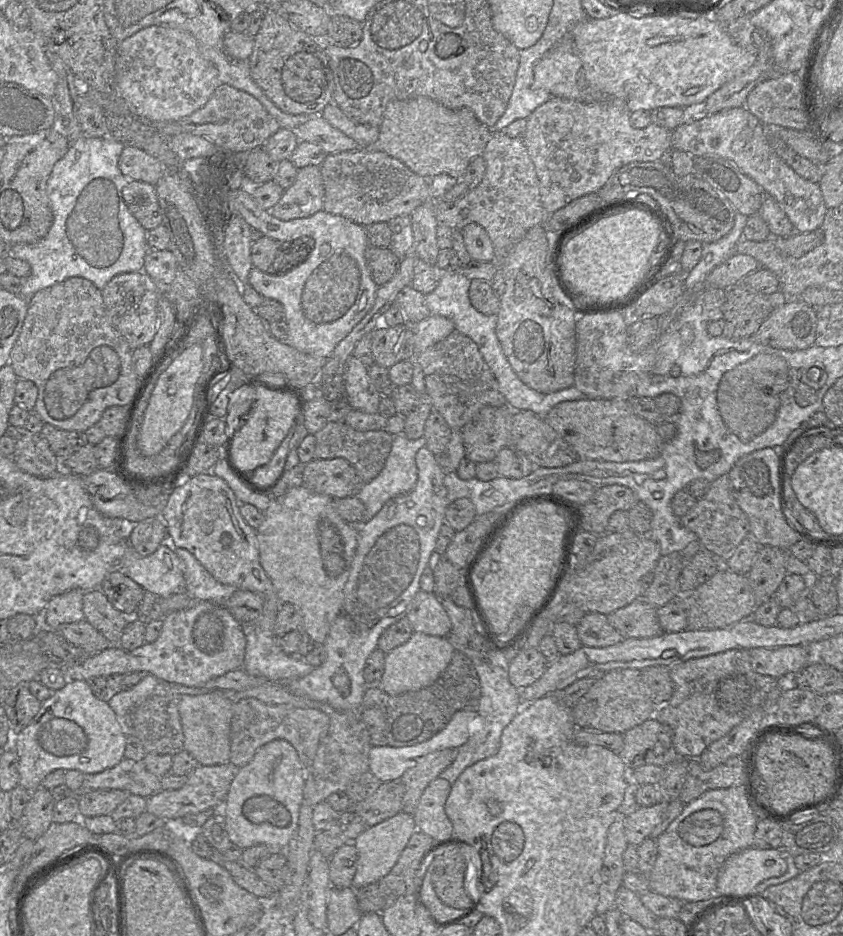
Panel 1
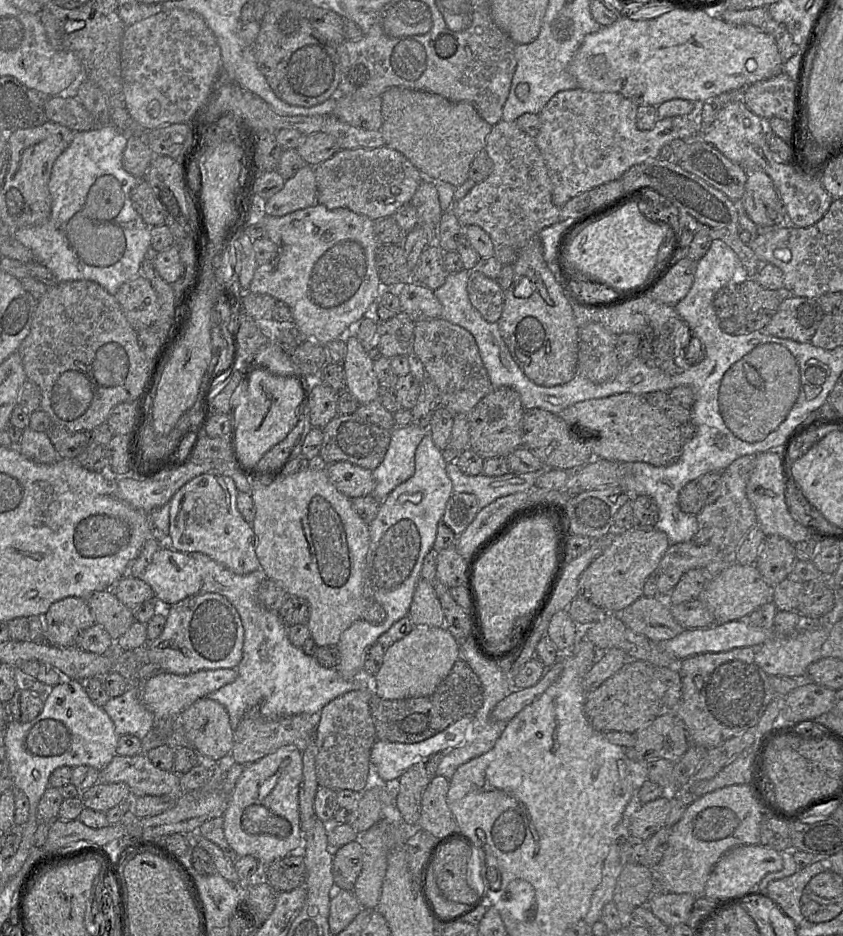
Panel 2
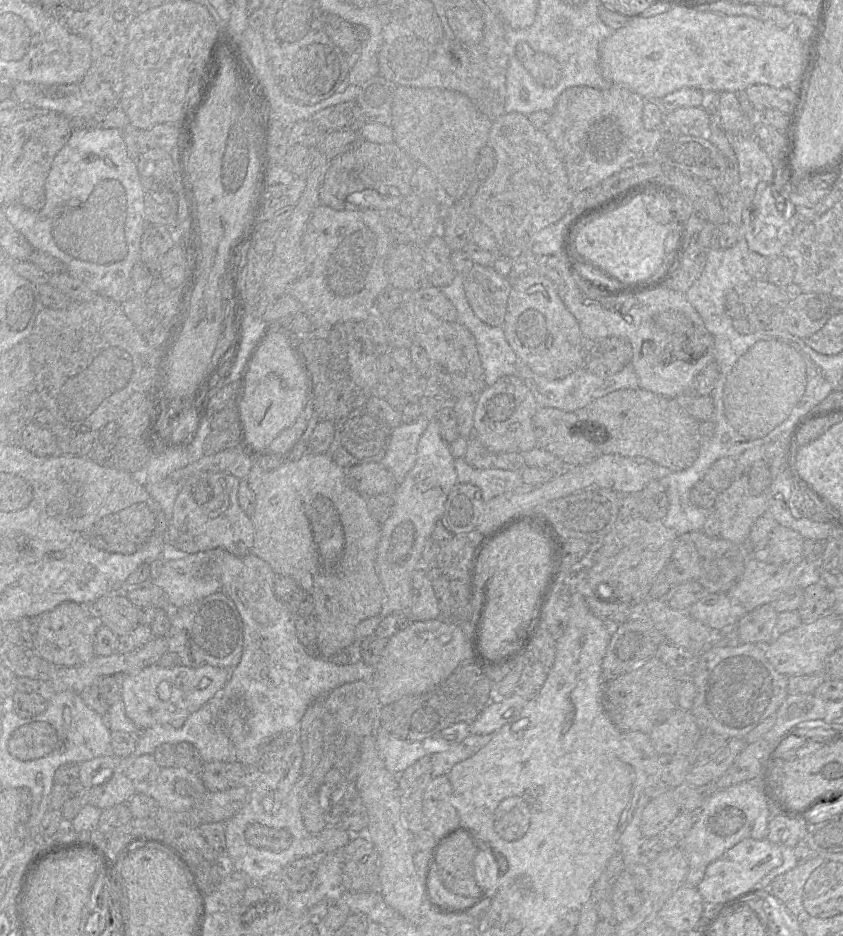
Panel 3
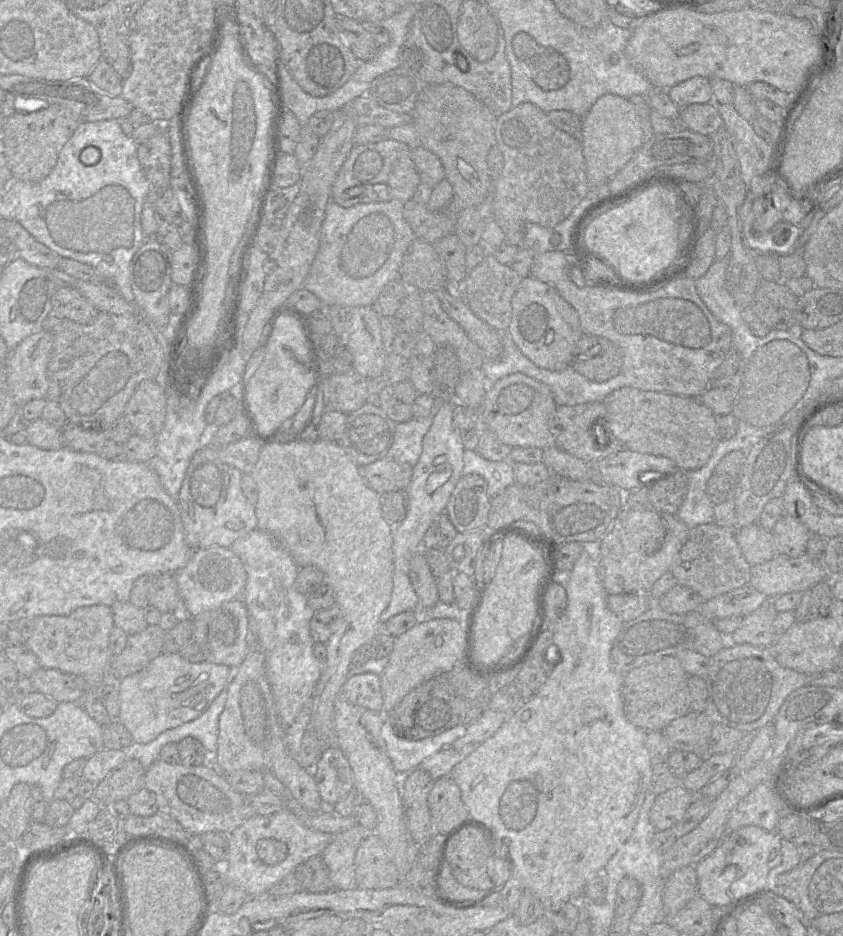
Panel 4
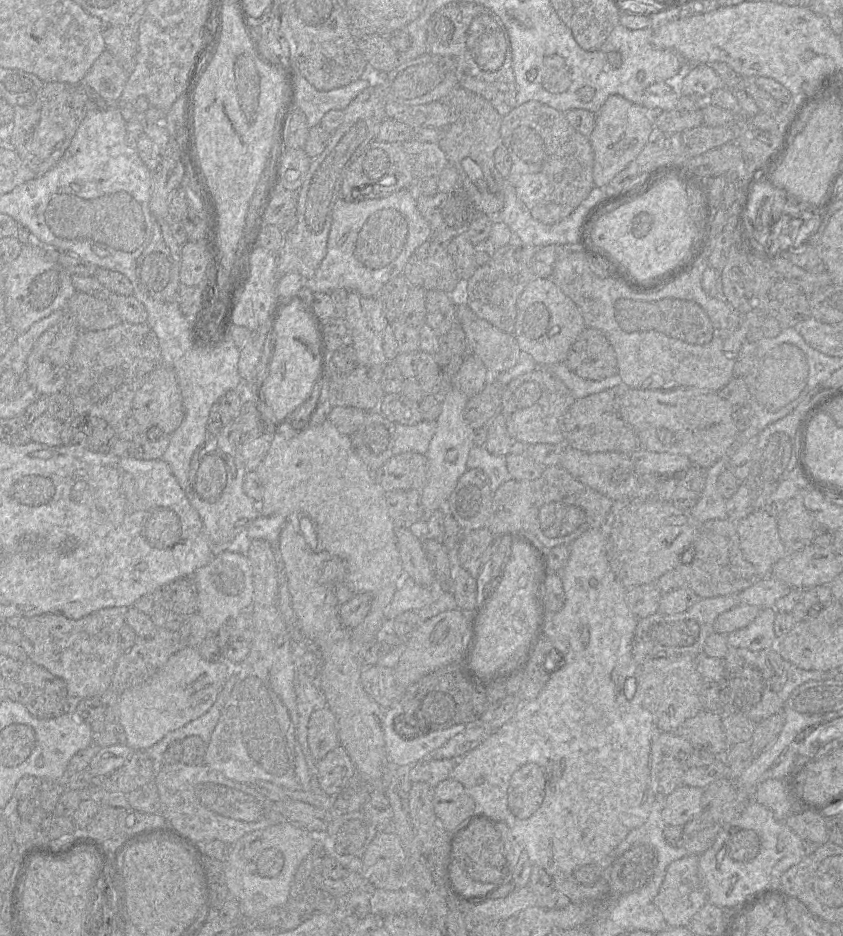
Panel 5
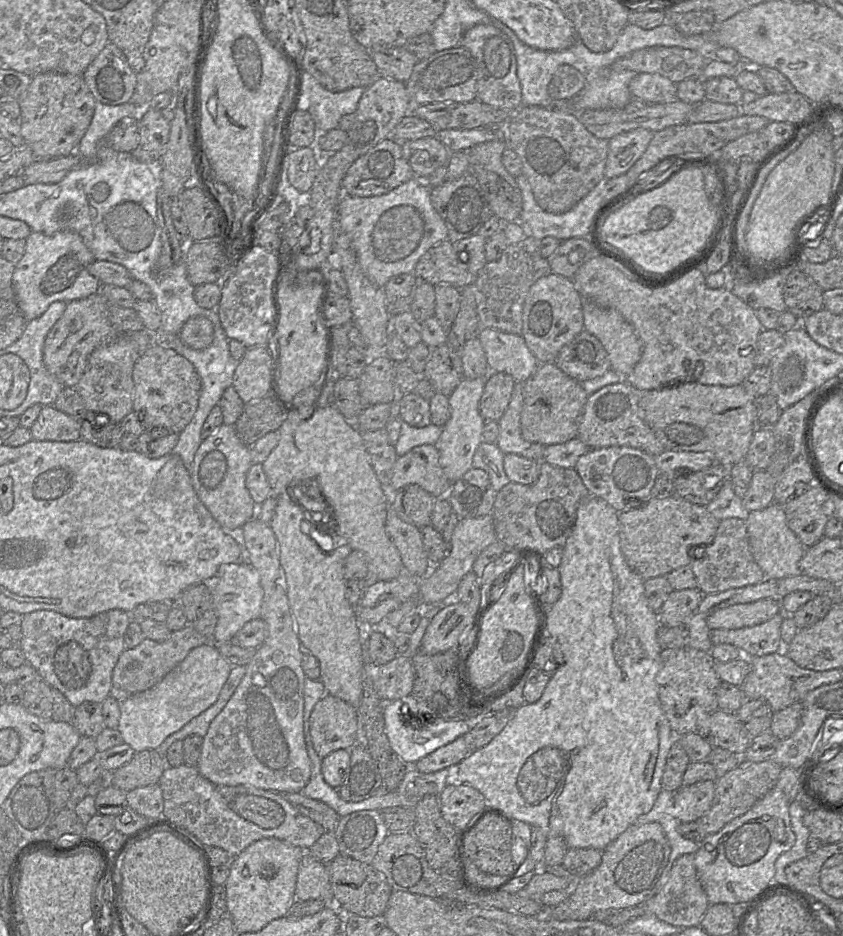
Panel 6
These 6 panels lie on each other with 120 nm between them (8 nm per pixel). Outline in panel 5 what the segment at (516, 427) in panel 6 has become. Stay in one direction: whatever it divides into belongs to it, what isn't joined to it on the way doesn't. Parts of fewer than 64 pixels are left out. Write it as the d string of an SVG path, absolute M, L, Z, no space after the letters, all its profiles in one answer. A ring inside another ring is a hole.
M498 413L487 427L487 440L485 448L494 455L506 456L508 454L526 454L526 444L513 438L507 430L505 418Z

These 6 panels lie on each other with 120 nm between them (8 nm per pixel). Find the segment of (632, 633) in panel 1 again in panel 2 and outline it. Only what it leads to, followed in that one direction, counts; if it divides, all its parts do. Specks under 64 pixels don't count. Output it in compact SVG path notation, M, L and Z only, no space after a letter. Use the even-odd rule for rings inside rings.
M641 596L625 608L619 617L632 632L655 642L674 638L684 630L662 597Z

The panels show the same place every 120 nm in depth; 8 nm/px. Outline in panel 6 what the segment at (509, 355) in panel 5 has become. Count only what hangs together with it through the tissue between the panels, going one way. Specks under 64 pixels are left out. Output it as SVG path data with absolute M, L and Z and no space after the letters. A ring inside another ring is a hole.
M480 328L477 337L485 352L490 372L507 373L516 382L523 383L540 365L522 335L494 328Z

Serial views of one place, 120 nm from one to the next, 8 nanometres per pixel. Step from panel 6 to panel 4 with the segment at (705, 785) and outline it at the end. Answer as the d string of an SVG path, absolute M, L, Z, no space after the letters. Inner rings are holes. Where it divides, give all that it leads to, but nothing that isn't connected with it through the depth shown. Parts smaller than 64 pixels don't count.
M681 784L656 796L650 811L650 823L656 831L670 829L681 821L696 794Z

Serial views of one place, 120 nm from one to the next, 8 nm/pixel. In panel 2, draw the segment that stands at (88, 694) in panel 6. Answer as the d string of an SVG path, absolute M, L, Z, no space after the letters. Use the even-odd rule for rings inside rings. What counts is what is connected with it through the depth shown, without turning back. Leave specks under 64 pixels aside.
M74 596L53 603L43 618L45 641L57 647L76 645L77 636L96 623L86 599Z

